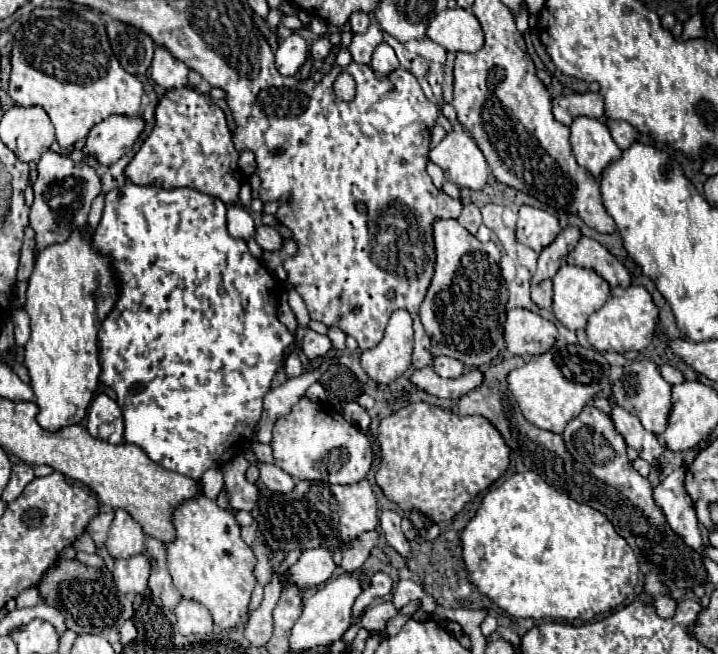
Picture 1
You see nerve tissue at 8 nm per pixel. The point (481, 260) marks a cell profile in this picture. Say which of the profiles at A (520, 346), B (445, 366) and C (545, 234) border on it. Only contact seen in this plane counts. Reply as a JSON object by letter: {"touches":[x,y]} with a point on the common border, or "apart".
{"A":{"touches":[503,331]},"B":{"touches":[453,357]},"C":"apart"}

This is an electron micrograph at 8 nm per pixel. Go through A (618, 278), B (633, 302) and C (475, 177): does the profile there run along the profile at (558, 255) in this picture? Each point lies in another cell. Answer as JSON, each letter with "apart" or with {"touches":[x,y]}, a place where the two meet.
{"A":{"touches":[573,248]},"B":"apart","C":"apart"}

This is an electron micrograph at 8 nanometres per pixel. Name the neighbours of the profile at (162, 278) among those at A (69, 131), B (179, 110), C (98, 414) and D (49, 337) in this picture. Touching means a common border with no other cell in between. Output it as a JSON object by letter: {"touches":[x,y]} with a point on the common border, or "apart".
{"A":"apart","B":{"touches":[179,186]},"C":{"touches":[123,419]},"D":{"touches":[112,306]}}

